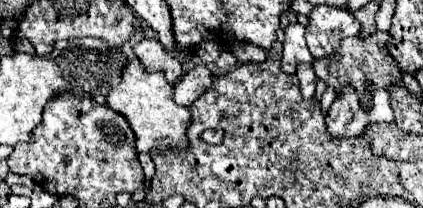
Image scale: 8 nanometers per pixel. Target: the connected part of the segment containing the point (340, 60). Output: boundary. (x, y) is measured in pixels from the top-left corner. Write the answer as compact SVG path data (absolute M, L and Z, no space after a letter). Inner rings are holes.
M374 32L366 40L360 40L356 36L354 38L342 38L340 46L336 48L336 52L332 56L314 58L314 62L312 62L314 72L326 84L334 86L336 92L340 92L340 88L344 84L354 84L354 88L360 96L360 102L362 102L362 98L372 98L372 90L384 88L384 86L388 86L388 82L400 82L402 80L396 60L384 52L384 46L388 40L390 40L390 34L386 34L386 32ZM364 82L372 82L372 90L368 94L364 94Z

